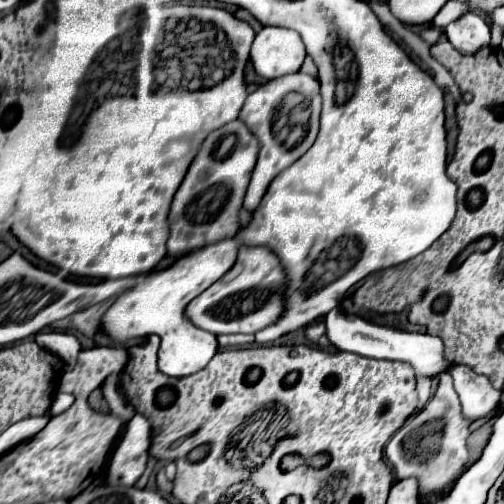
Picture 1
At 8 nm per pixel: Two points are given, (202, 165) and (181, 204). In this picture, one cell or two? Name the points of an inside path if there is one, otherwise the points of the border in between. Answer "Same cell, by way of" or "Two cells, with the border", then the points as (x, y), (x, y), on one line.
Same cell, by way of (188, 184)

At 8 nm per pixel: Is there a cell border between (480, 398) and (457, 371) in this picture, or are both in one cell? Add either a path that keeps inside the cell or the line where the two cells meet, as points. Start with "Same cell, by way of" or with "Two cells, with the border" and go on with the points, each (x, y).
Same cell, by way of (475, 396)

